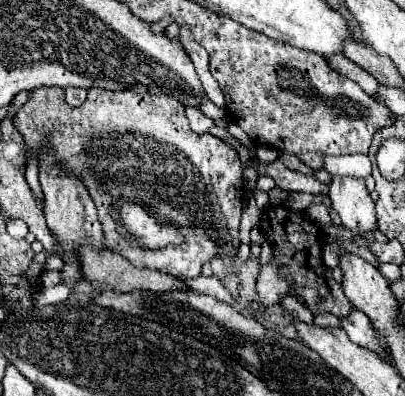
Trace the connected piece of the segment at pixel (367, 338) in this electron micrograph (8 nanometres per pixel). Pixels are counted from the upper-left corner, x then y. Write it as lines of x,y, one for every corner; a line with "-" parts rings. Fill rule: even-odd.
353,307
353,311
351,311
349,315
345,315
345,319
339,317
339,321
341,321
341,329
349,335
349,339
351,339
353,343
371,349
371,351
375,351
381,359
385,359
381,347
377,345
375,329
373,329
369,317
367,317
363,311
357,311
357,309

